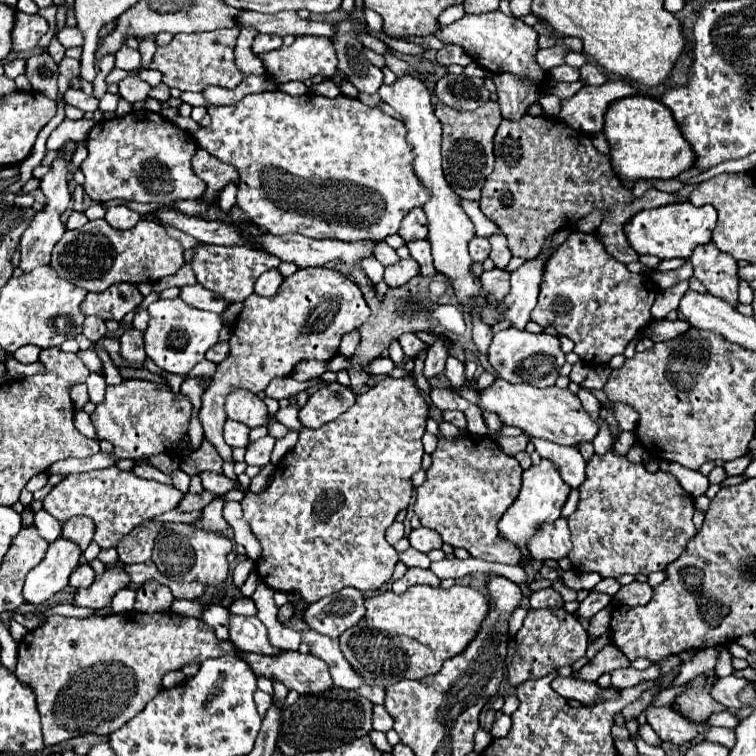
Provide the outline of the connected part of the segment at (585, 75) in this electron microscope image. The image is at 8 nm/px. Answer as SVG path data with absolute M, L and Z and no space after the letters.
M586 63L582 69L580 69L580 79L586 81L588 85L602 85L606 83L606 75L600 71L600 67L592 65L592 63Z

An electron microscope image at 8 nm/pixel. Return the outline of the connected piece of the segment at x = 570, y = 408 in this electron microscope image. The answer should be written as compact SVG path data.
M496 379L492 387L480 393L482 407L496 413L504 425L520 427L530 437L548 439L558 445L578 445L584 441L594 441L598 433L598 423L582 407L580 399L570 389L560 387L532 387L532 385L512 385L504 379Z

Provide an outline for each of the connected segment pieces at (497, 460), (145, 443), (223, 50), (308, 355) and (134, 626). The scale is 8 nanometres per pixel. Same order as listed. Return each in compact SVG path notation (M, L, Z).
M428 419L426 429L436 435L438 445L432 453L432 465L426 471L426 481L416 489L414 513L420 517L422 527L438 531L444 543L462 547L472 557L518 565L524 555L516 549L516 545L504 541L498 531L498 519L518 497L522 481L522 467L518 461L506 455L488 435L472 437L472 433L466 433L458 439L446 439L434 419Z
M126 379L122 385L108 387L106 399L92 413L92 423L96 427L98 439L108 439L114 445L114 451L98 453L98 455L86 459L86 467L84 467L84 459L74 459L74 461L68 461L62 465L52 465L50 473L54 473L54 467L60 469L56 473L68 475L68 473L110 467L118 459L138 459L138 457L152 457L156 453L176 451L180 439L188 433L190 409L192 409L190 401L184 395L178 395L174 399L168 385L142 381L142 379Z
M216 29L192 35L174 35L166 47L158 47L150 69L162 73L162 83L176 87L180 91L204 91L208 85L218 85L234 89L244 77L234 63L234 47L238 39L238 29Z
M298 269L284 279L274 297L250 295L236 321L230 339L230 353L216 365L210 387L202 395L200 423L206 439L216 447L222 459L232 461L232 449L222 437L224 401L232 389L260 393L274 377L288 377L296 363L304 359L330 361L338 353L344 333L358 329L370 315L360 287L334 269Z
M130 611L86 619L52 615L42 627L30 631L20 641L16 677L20 677L24 685L32 685L40 709L44 745L52 747L56 743L72 739L76 733L114 733L132 717L136 717L146 707L146 703L156 697L156 693L160 693L164 673L182 669L192 661L202 663L210 657L220 657L234 649L236 647L230 641L218 641L212 633L212 627L204 621L198 621L194 617L182 617L172 611L152 615Z

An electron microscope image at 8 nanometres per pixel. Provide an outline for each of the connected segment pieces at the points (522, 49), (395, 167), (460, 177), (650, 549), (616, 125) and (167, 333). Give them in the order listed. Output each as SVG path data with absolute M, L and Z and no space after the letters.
M490 11L484 15L464 15L460 21L438 29L434 33L440 41L460 45L472 59L478 63L482 69L490 73L512 73L524 81L536 83L540 89L546 87L548 83L548 71L540 69L536 63L536 53L538 53L538 33L528 27L522 19L518 17L508 17L500 11Z
M264 91L246 95L228 107L208 105L200 93L182 93L180 101L206 107L212 123L196 131L194 141L240 171L236 205L254 225L272 235L300 233L312 239L338 239L346 243L384 241L400 229L410 209L428 203L430 193L420 185L412 169L412 149L404 141L404 123L358 99L346 95L328 99L312 93L292 97L282 91Z
M488 101L476 111L460 113L444 103L436 103L434 113L442 123L442 167L444 167L444 177L448 179L448 185L452 185L452 191L458 197L468 201L478 201L480 189L486 177L494 169L492 139L498 125L502 123L500 105L494 101Z
M614 447L604 455L594 453L586 465L586 479L580 485L578 509L568 517L572 531L572 549L568 559L576 571L594 571L600 573L602 579L664 571L666 565L680 557L680 553L686 549L686 543L696 535L692 515L692 497L680 487L672 473L648 473L642 463L630 463L624 455L618 455Z
M624 97L614 101L606 111L604 135L610 143L610 161L614 171L624 179L674 179L692 169L696 153L680 133L672 111L650 97Z
M160 299L148 307L150 323L144 331L146 355L166 373L176 373L186 377L196 363L204 359L210 345L218 343L218 333L222 329L222 317L210 311L194 309L178 299Z

